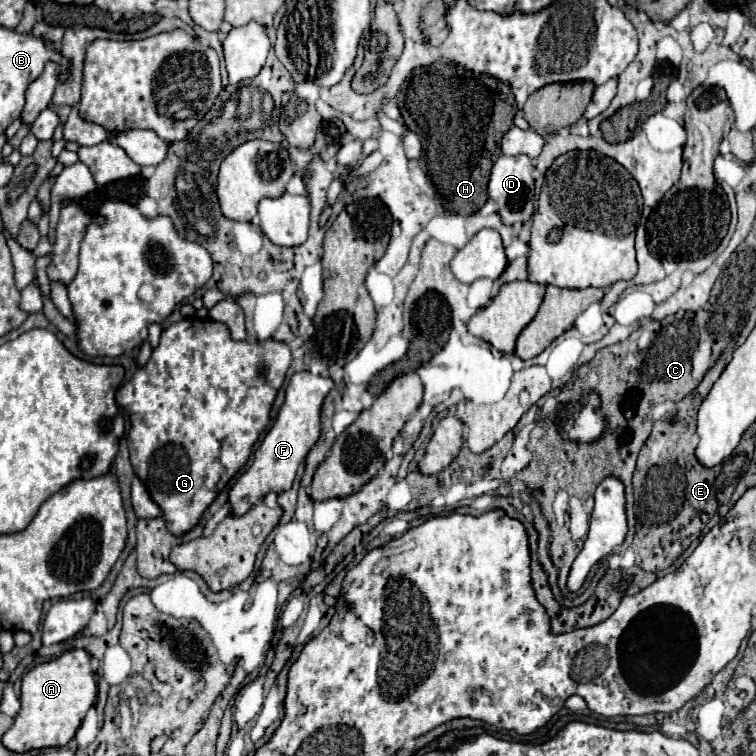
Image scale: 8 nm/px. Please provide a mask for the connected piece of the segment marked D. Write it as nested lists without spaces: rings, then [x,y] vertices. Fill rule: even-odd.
[[[500,156],[490,174],[488,196],[496,200],[504,224],[524,224],[534,212],[534,178],[528,156]]]

